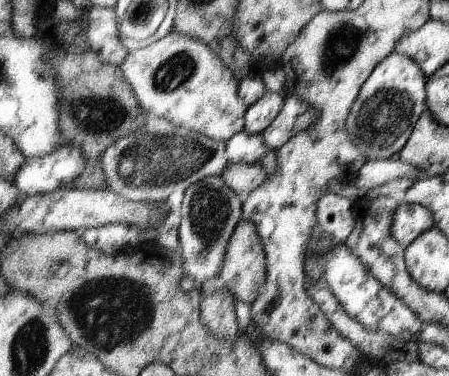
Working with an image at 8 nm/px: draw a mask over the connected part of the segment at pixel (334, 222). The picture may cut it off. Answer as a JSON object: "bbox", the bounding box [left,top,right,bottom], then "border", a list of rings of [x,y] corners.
{"bbox":[317,191,355,243],"border":[[[337,191],[324,193],[317,200],[317,225],[338,243],[344,243],[355,225],[354,201],[338,195]]]}

